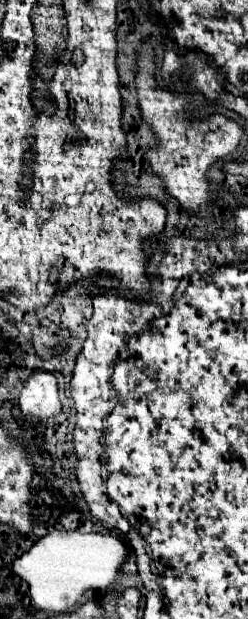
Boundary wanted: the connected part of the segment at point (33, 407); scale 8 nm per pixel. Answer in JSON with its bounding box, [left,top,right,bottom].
[19,371,63,419]

